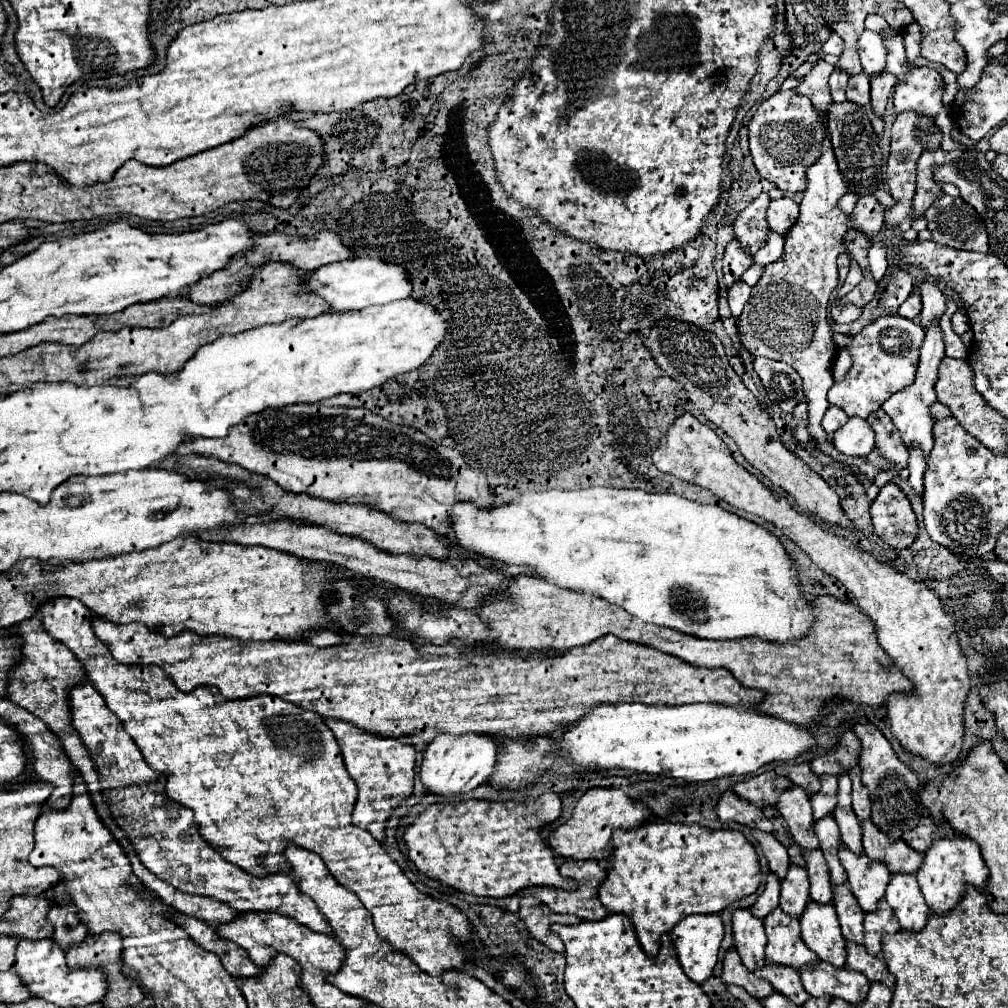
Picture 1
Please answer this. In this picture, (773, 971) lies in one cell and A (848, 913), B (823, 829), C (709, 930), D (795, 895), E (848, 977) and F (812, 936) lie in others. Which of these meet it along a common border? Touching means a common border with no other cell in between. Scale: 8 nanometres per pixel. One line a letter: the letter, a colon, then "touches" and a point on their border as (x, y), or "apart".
A: apart
B: apart
C: apart
D: apart
E: touches (802, 985)
F: apart

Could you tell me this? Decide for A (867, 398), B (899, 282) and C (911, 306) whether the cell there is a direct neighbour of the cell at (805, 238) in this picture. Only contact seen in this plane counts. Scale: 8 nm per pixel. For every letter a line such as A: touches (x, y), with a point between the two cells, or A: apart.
A: touches (826, 411)
B: touches (830, 326)
C: apart

